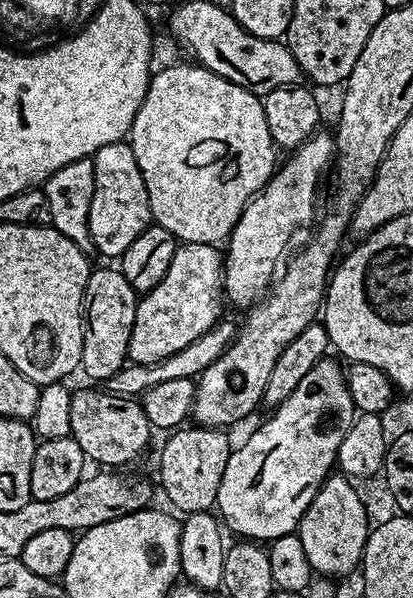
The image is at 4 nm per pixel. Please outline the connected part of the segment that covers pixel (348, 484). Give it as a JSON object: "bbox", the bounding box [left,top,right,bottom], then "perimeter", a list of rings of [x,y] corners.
{"bbox":[298,476,370,579],"perimeter":[[[329,476],[300,520],[298,535],[302,539],[302,547],[306,547],[306,559],[310,559],[317,574],[343,579],[348,573],[356,571],[364,560],[370,524],[368,525],[368,509],[355,487],[357,486],[346,476]]]}

